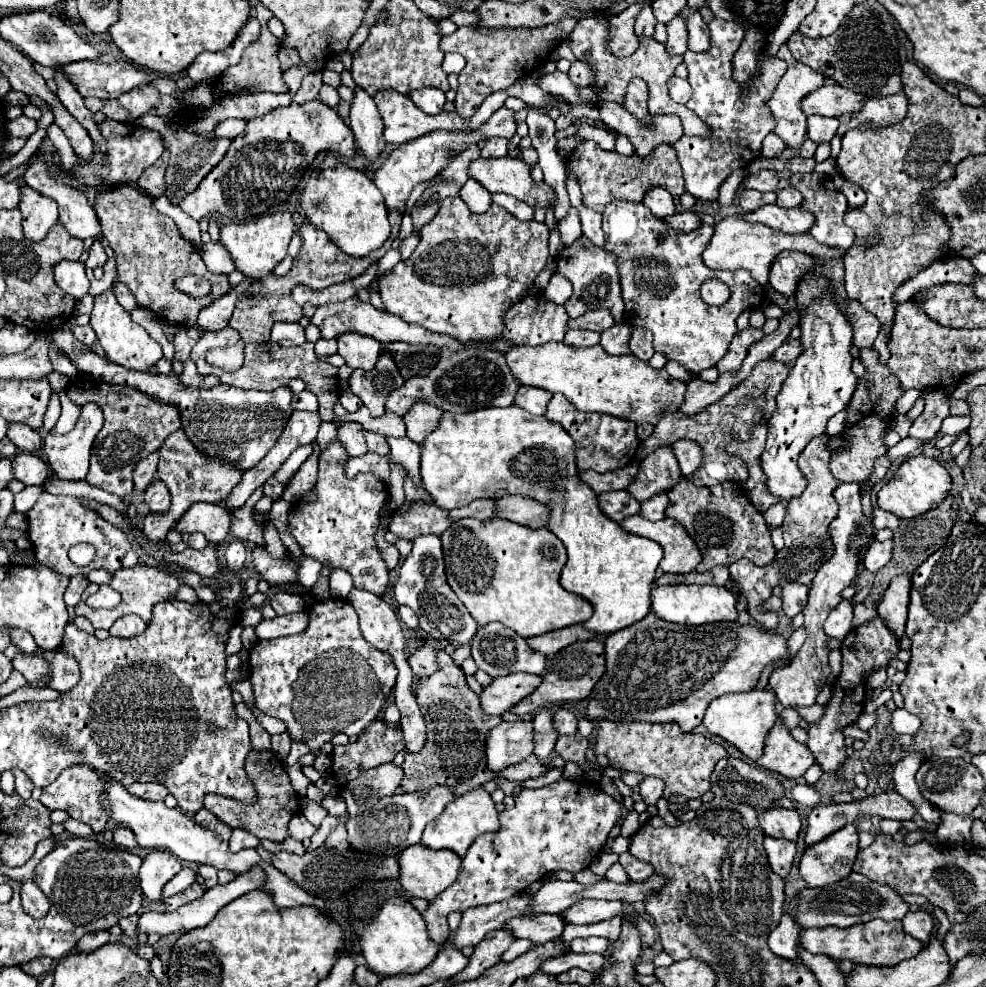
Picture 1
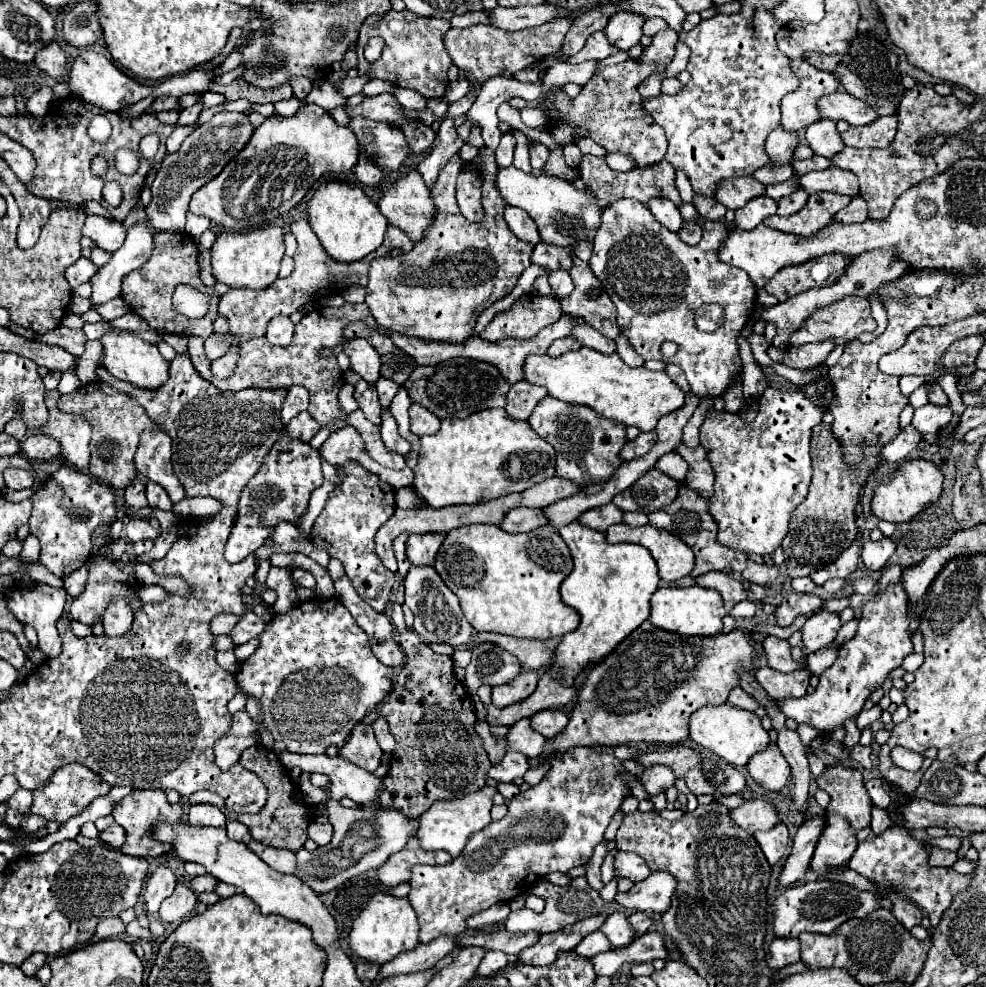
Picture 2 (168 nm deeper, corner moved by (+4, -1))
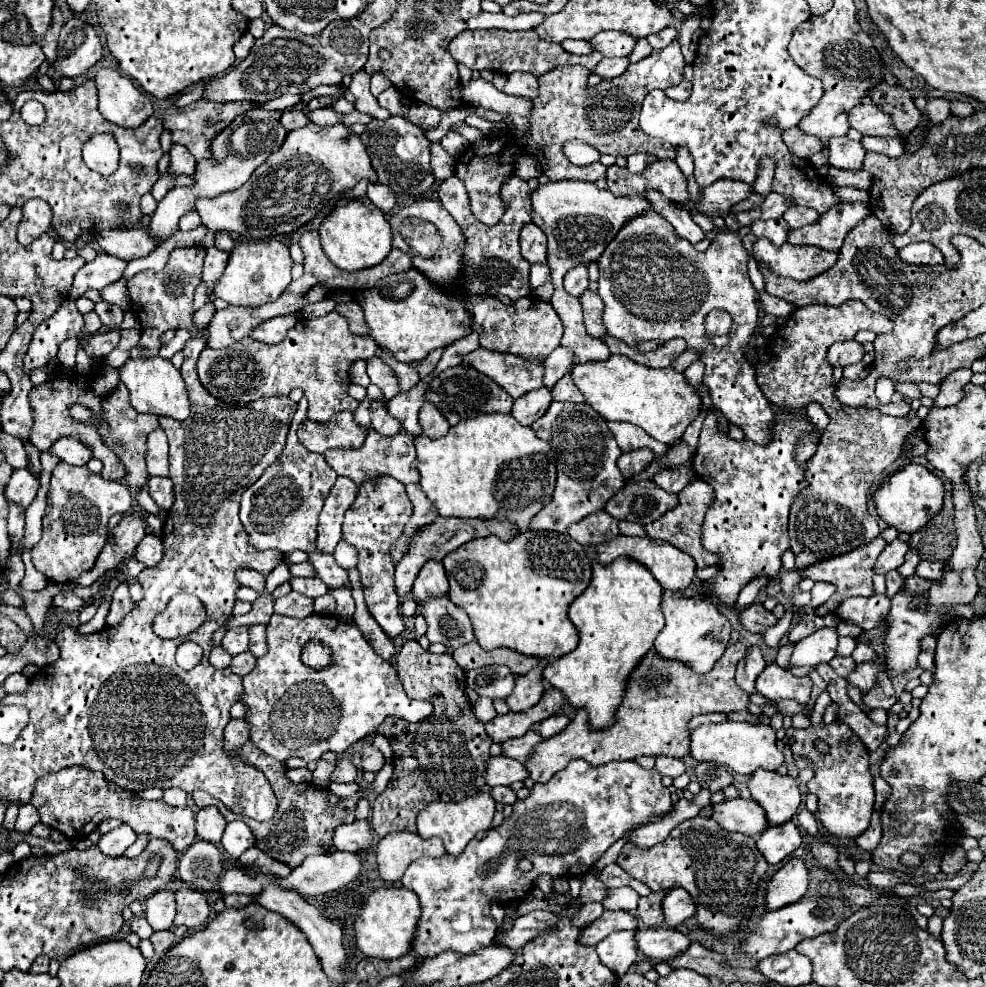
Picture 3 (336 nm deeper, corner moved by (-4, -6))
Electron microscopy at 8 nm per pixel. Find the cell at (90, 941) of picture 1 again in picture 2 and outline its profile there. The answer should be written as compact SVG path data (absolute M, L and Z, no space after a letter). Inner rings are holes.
M110 917L110 919L102 919L96 927L96 933L92 937L92 941L102 941L102 939L110 939L110 937L120 937L124 933L124 923L118 917Z

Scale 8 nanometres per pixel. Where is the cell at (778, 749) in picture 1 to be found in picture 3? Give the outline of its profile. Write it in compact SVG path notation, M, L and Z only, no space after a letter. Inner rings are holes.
M756 770L756 774L752 774L752 778L748 780L748 790L752 794L752 800L762 806L768 826L780 826L798 812L800 790L796 780L790 776Z

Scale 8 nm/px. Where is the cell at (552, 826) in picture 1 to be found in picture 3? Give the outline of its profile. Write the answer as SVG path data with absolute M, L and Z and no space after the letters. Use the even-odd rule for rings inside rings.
M570 762L564 770L556 772L546 784L534 784L526 800L518 800L510 818L506 818L498 828L490 830L484 840L472 840L460 856L442 858L420 858L408 866L402 876L402 884L414 890L420 898L420 922L416 926L416 936L412 940L412 950L420 956L436 956L440 952L452 950L458 954L470 954L478 948L493 943L497 924L490 914L490 902L508 904L522 900L530 892L530 884L540 874L556 876L582 876L594 862L626 832L642 826L648 818L666 814L672 808L670 790L662 784L662 776L652 768L646 770L636 762L610 762L608 766L598 766L592 770L586 762ZM528 858L534 868L530 872L518 870L518 860Z

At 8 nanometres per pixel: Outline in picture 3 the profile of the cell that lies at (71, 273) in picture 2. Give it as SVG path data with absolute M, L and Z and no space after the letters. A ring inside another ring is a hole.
M106 252L98 254L92 262L86 262L82 270L78 270L78 274L74 276L74 284L70 288L70 296L76 300L90 288L102 290L104 286L118 282L126 270L126 264L128 262Z

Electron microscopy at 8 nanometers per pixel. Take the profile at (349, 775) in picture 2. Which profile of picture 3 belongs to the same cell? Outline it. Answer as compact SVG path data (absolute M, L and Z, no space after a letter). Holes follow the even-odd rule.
M340 758L336 764L336 770L330 776L330 782L356 782L358 770L348 758Z

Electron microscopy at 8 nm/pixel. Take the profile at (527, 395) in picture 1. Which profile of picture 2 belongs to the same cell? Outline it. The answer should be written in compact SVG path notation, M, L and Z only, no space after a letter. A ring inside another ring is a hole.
M518 381L510 387L506 399L506 411L510 417L514 419L528 419L530 413L534 411L536 403L540 399L544 399L548 393L544 387L536 387L536 385L530 385L528 381Z

